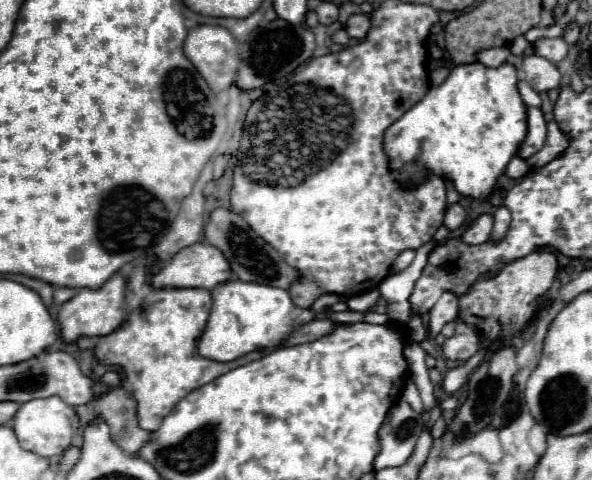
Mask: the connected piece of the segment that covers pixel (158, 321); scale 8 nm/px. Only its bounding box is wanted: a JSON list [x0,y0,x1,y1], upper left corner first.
[96,259,264,431]

